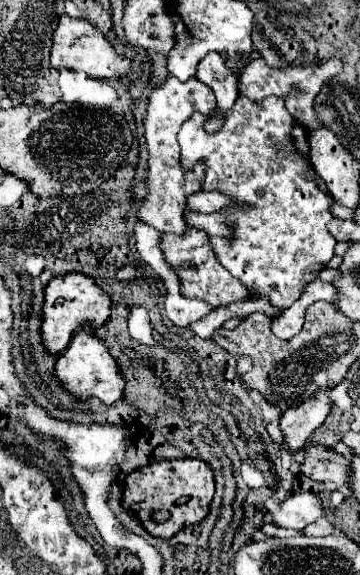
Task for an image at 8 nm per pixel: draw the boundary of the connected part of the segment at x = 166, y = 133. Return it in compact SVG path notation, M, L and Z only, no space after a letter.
M166 76L158 88L154 88L148 96L146 114L142 116L144 132L146 132L146 144L148 144L148 172L144 176L146 180L146 198L142 200L140 210L136 212L138 218L158 232L174 232L182 234L184 228L184 204L186 196L202 190L204 182L204 164L194 164L194 170L186 172L180 164L180 146L178 146L178 130L180 126L194 114L200 112L204 116L210 116L214 112L216 100L214 92L206 84L202 84L196 78L188 78L186 82L180 82L174 76Z

